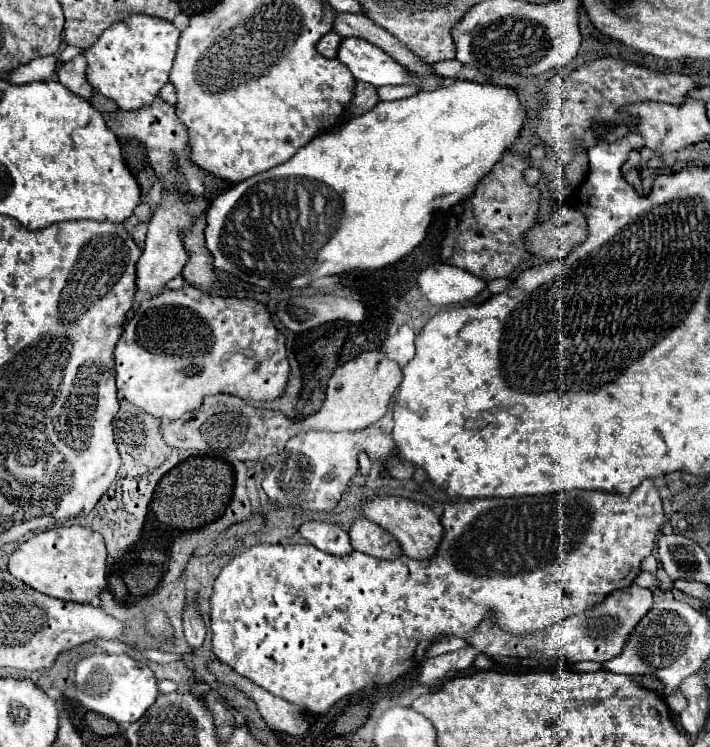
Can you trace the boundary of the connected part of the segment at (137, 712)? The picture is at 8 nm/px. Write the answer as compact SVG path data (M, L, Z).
M93 654L81 658L75 666L75 698L87 712L101 714L119 726L129 726L155 702L157 680L149 666L139 666L139 660L127 654Z

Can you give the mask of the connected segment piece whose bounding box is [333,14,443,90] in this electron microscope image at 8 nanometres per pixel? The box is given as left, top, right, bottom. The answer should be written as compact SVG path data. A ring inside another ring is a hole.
M337 14L335 30L341 36L355 36L361 40L367 40L375 46L379 46L383 52L387 52L391 58L395 58L401 66L405 66L409 72L425 78L425 84L421 84L421 90L435 90L443 86L443 80L435 74L431 64L421 60L417 54L413 54L407 46L403 46L393 34L371 22L365 14Z

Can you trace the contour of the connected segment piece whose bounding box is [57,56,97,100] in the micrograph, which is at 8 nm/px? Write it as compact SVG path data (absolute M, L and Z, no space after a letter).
M75 56L73 60L65 62L65 64L59 68L57 78L59 78L59 82L61 82L63 86L67 86L71 92L75 92L75 94L79 94L81 98L89 100L89 98L91 98L93 94L97 94L97 92L89 86L89 82L87 82L87 78L85 78L85 66L87 66L85 58L83 58L83 56Z

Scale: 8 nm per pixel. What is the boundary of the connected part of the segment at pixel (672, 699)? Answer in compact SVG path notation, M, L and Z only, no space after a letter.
M677 688L675 692L671 692L671 694L667 694L667 696L665 696L665 704L669 706L669 710L671 710L671 712L681 714L681 712L687 708L687 698L685 698L685 694Z

